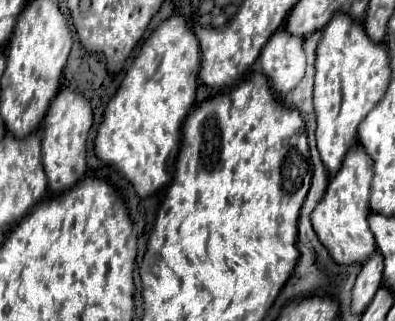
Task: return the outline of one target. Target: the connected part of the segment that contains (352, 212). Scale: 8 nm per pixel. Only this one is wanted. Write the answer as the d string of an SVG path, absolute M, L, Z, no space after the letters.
M354 145L344 161L338 173L330 179L324 197L312 211L312 227L318 235L320 243L328 249L332 259L340 265L348 263L362 263L376 251L376 243L372 239L372 233L368 231L368 211L370 211L370 179L374 175L374 163L372 157L364 151L362 145Z

